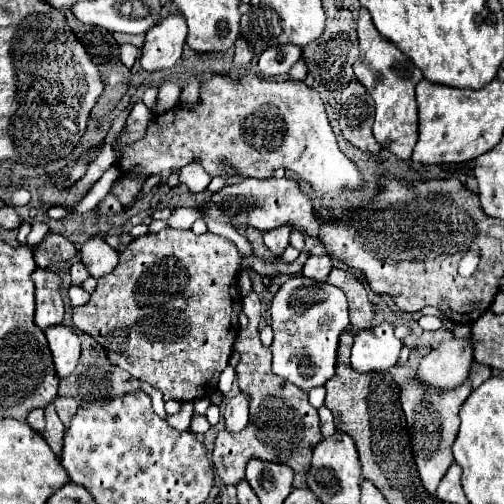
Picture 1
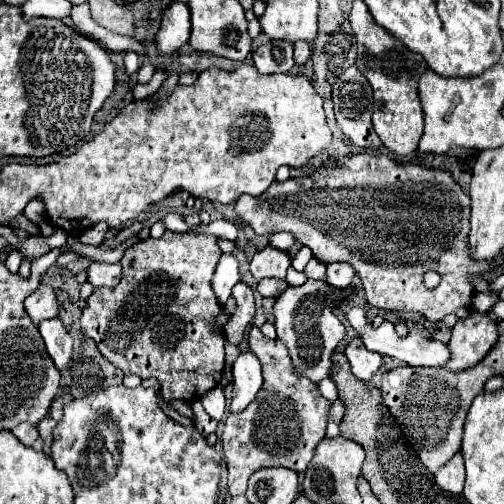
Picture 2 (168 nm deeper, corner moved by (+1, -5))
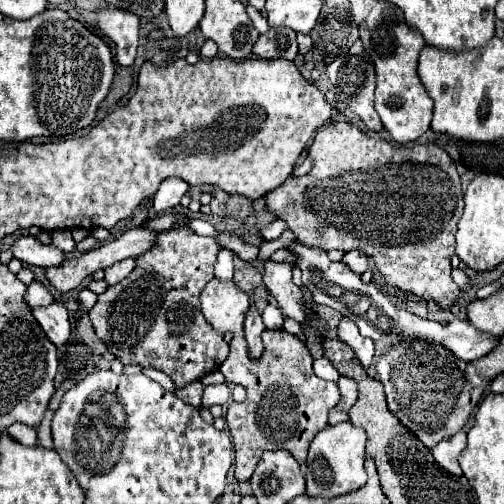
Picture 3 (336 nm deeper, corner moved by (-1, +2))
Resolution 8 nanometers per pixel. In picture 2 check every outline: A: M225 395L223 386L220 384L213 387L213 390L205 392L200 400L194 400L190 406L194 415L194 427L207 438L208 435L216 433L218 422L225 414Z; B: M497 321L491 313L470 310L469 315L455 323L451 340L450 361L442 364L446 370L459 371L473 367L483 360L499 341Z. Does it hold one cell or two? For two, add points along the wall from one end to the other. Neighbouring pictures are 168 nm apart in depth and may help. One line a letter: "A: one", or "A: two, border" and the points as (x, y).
A: two, border (200, 400), (203, 409), (218, 421)
B: one

